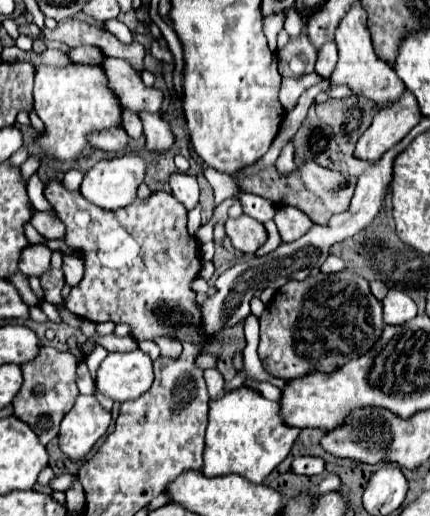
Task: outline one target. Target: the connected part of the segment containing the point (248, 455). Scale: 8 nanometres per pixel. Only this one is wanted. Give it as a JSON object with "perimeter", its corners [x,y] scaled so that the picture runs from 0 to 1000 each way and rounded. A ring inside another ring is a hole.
{"perimeter":[[[574,750],[533,758],[486,785],[486,824],[467,917],[477,924],[551,917],[584,936],[612,936],[616,924],[672,882],[691,839],[695,831],[658,824],[644,777],[626,777]]]}

